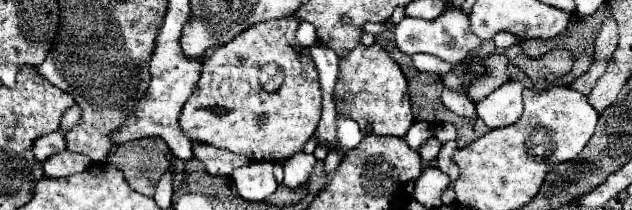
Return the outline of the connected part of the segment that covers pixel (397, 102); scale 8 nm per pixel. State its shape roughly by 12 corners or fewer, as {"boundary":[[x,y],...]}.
{"boundary":[[378,44],[340,58],[334,104],[364,136],[404,138],[408,82]]}

